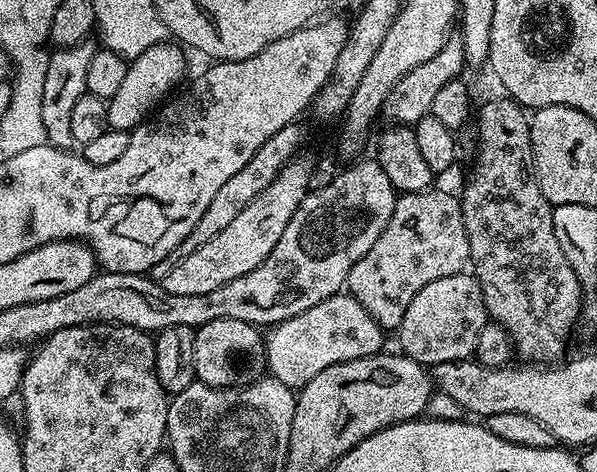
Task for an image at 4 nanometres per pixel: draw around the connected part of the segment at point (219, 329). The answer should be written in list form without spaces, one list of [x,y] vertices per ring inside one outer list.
[[[218,318],[195,329],[194,370],[196,380],[211,388],[242,388],[266,372],[262,351],[262,332],[257,325],[238,322],[238,318]]]

